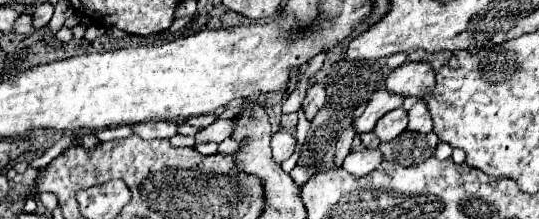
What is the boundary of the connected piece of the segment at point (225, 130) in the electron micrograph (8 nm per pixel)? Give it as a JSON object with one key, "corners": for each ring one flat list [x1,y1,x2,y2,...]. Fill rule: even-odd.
{"corners":[[215,120,211,126,199,130,199,134,195,136,195,144,201,144,201,142,217,142,219,144,229,136,229,132,233,130,231,126,233,126,231,120]]}

